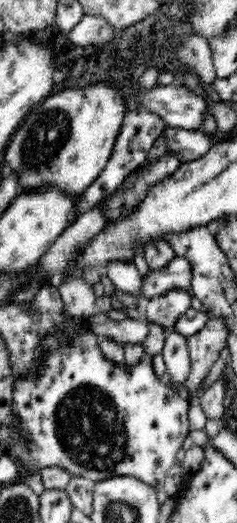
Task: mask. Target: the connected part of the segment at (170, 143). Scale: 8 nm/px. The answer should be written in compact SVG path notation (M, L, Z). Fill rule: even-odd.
M165 126L159 139L164 139L165 153L175 156L179 163L187 163L210 150L210 139L202 129L189 130Z

